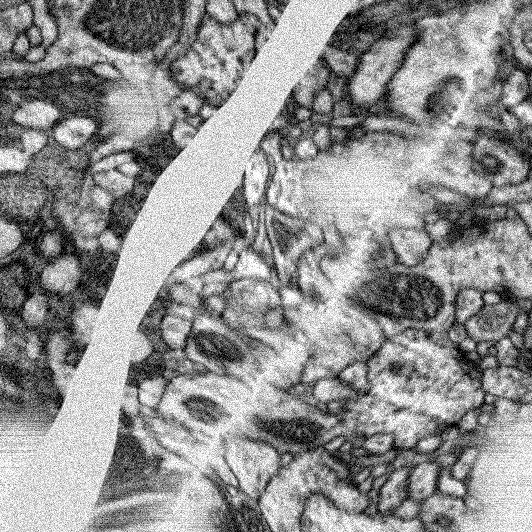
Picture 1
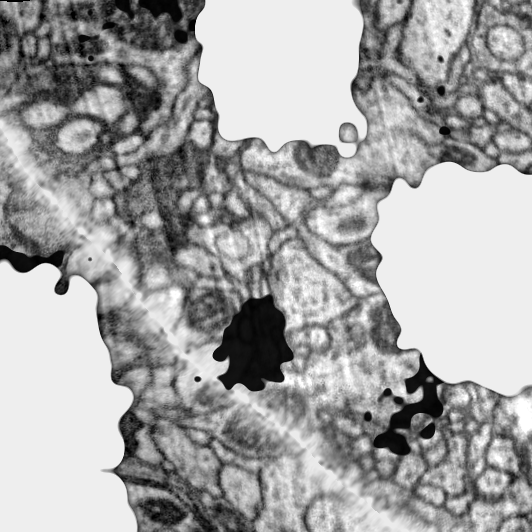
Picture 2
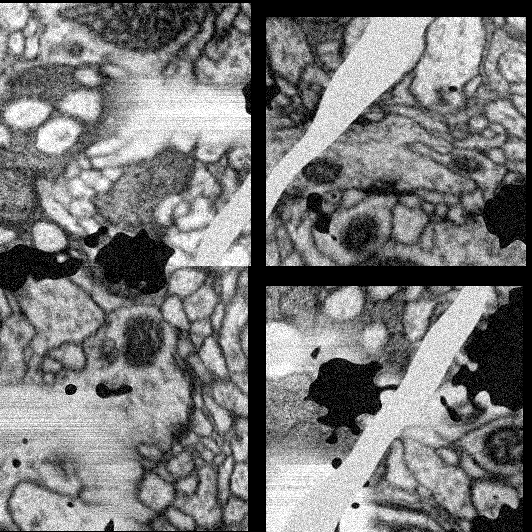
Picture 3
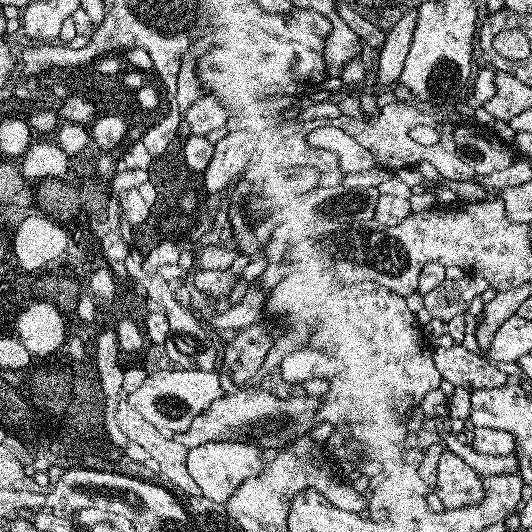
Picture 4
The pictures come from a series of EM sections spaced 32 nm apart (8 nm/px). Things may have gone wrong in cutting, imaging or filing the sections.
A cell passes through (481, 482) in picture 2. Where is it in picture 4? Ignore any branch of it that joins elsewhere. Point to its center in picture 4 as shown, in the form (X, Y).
(484, 465)

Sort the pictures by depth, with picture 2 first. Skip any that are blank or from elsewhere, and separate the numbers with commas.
2, 3, 1, 4

